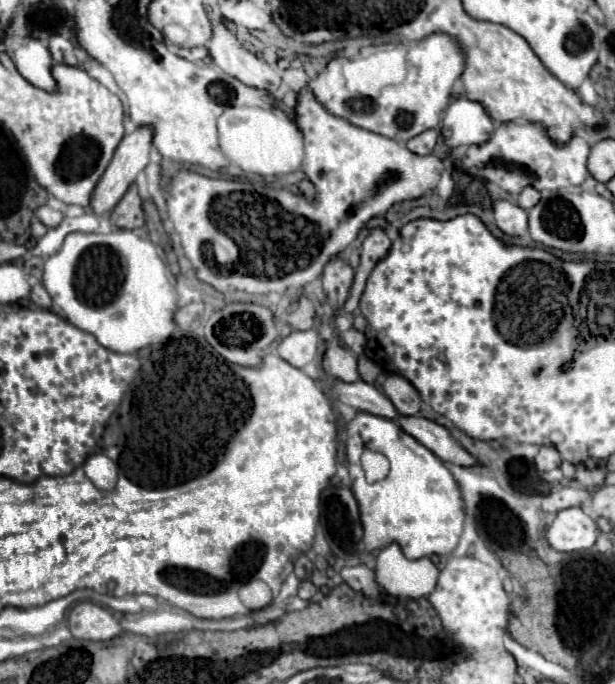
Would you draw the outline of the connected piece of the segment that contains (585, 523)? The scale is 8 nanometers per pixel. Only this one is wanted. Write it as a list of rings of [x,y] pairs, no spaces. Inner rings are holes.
[[[581,507],[561,511],[547,527],[549,545],[563,553],[589,549],[595,545],[597,537],[599,537],[597,523]]]

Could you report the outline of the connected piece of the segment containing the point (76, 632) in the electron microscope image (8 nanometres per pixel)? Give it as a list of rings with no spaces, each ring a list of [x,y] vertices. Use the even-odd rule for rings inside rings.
[[[91,601],[77,603],[69,613],[69,629],[77,639],[109,641],[123,633],[119,621],[101,605]]]

